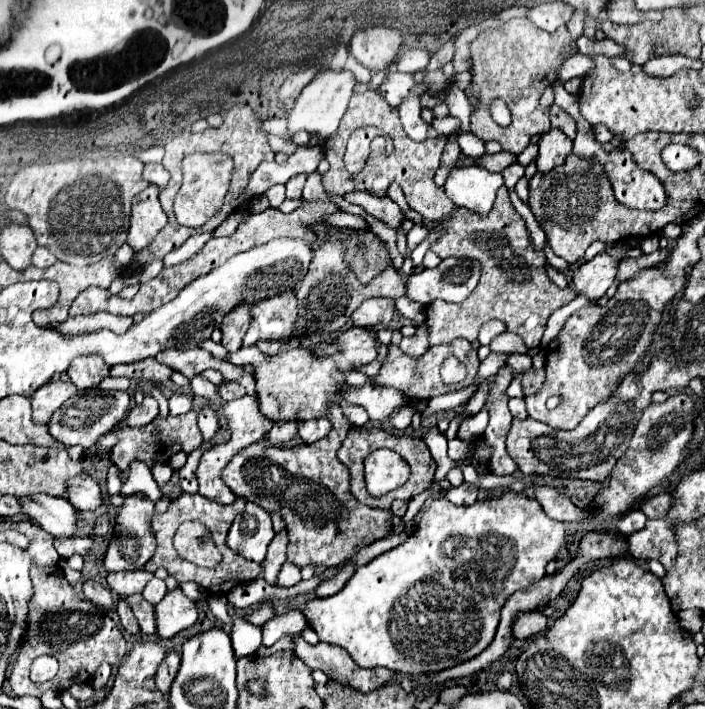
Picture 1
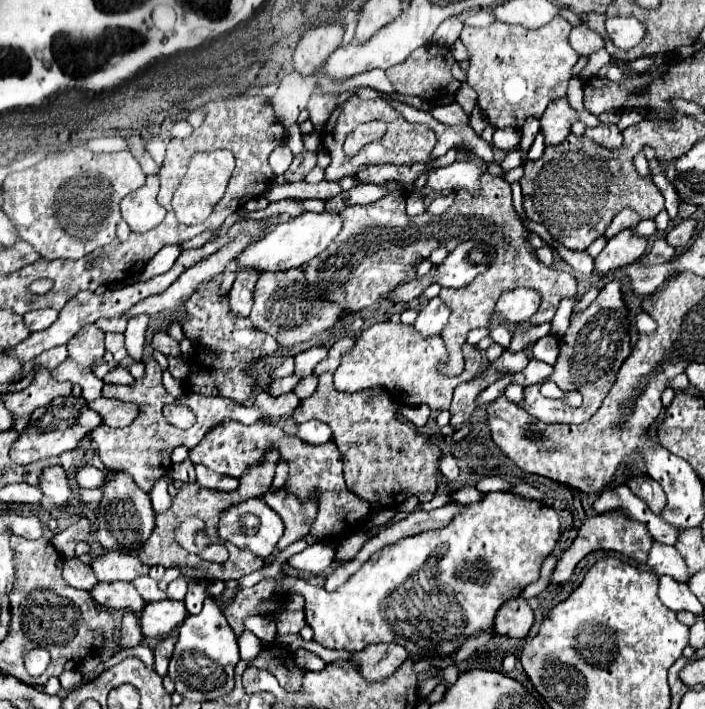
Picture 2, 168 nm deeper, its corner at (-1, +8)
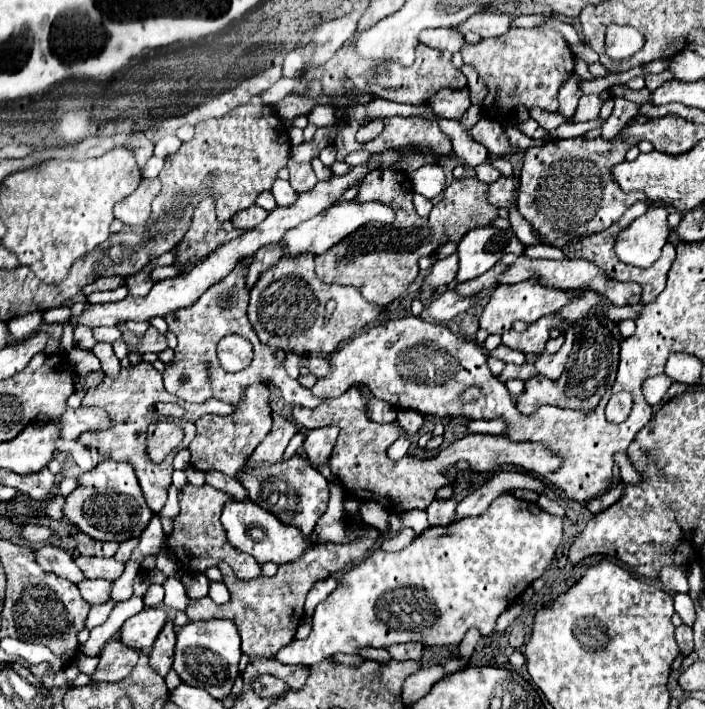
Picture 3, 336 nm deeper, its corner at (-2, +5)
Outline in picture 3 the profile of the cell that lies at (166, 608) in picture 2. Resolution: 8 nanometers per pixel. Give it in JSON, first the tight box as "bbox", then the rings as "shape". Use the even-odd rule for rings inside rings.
{"bbox":[119,609,167,649],"shape":[[[143,609],[141,613],[129,617],[119,633],[119,639],[125,647],[131,649],[149,649],[153,645],[153,641],[157,639],[157,633],[161,631],[161,627],[165,625],[167,617],[163,609]]]}

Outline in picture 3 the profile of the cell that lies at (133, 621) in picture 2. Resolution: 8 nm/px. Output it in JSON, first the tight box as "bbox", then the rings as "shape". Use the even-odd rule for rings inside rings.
{"bbox":[91,639,139,683],"shape":[[[111,639],[103,651],[101,661],[95,673],[91,675],[91,683],[117,683],[123,681],[139,659],[139,651],[127,649],[119,639]]]}

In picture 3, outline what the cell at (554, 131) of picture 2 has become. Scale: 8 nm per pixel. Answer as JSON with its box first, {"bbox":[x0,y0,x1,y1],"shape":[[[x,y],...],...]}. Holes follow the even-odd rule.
{"bbox":[559,73,581,119],"shape":[[[573,73],[573,75],[563,83],[563,87],[559,89],[559,113],[563,113],[567,119],[573,117],[575,107],[577,107],[577,101],[579,101],[579,97],[581,97],[581,95],[579,95],[579,93],[581,93],[579,85],[581,85],[581,77],[579,77],[577,73]]]}

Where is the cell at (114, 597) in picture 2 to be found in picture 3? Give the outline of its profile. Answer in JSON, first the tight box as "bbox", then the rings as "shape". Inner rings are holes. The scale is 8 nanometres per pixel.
{"bbox":[77,579,111,605],"shape":[[[85,579],[81,583],[77,583],[77,589],[81,591],[81,595],[85,597],[85,601],[89,605],[101,605],[105,601],[109,601],[109,591],[111,591],[111,583],[105,579]]]}

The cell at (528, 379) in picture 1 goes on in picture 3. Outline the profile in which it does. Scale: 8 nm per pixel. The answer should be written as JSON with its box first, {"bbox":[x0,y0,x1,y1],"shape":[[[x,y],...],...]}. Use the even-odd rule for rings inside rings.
{"bbox":[535,327,580,379],"shape":[[[570,327],[565,331],[565,342],[562,347],[553,353],[553,355],[547,355],[543,353],[537,361],[535,361],[535,367],[537,367],[537,373],[539,375],[545,375],[547,379],[559,379],[559,375],[563,373],[563,367],[567,363],[567,357],[572,350],[573,344],[575,342],[575,335],[579,333],[580,327]]]}

